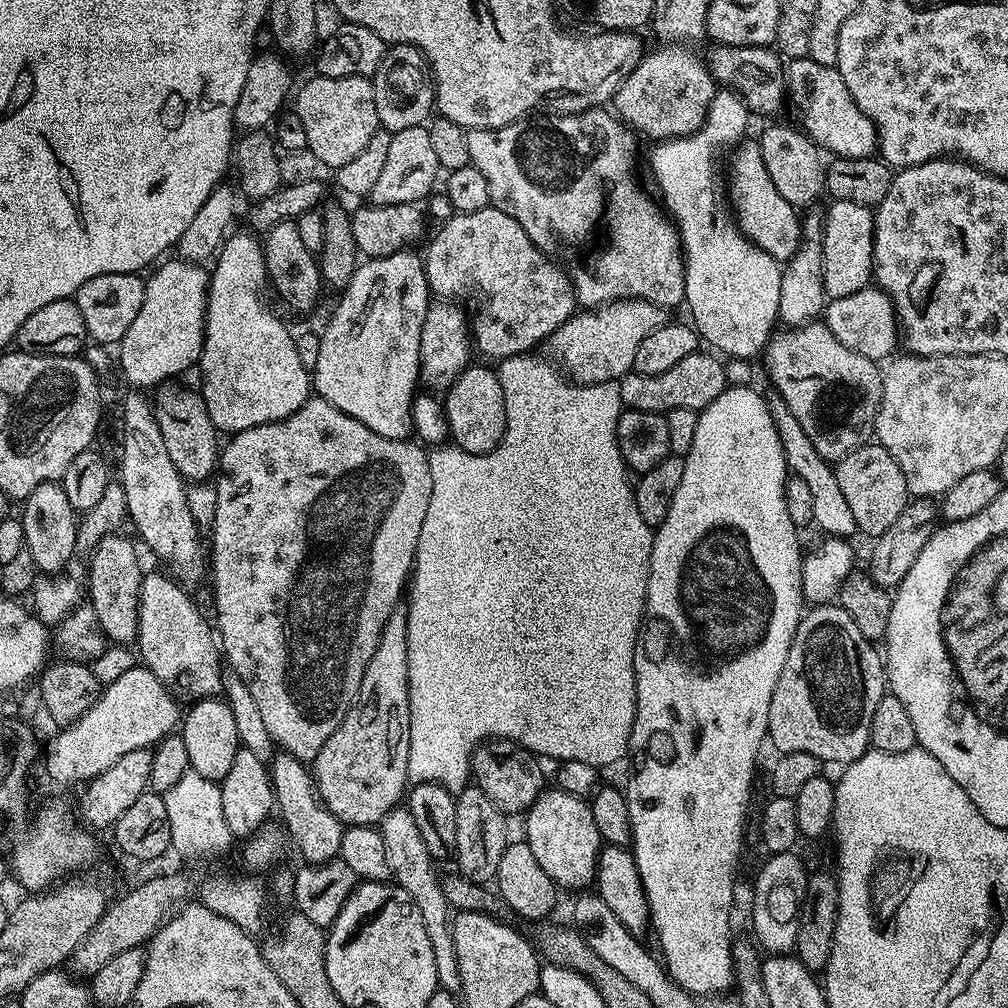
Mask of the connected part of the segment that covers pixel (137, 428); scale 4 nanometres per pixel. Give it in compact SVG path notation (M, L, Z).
M129 391L124 400L124 441L120 444L119 482L125 488L127 519L136 527L144 544L172 569L171 575L181 585L196 584L206 576L206 554L200 550L200 532L188 505L186 481L170 462L156 412L143 391Z

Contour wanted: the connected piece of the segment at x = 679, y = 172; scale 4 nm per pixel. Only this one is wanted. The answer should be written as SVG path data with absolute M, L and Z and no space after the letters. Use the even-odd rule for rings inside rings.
M717 91L708 106L705 122L697 132L651 145L653 148L648 156L648 168L652 171L652 180L656 183L657 190L660 191L662 207L676 225L680 247L684 249L684 304L692 311L691 323L705 345L713 344L708 346L713 349L721 348L716 350L733 360L752 362L755 361L755 356L757 359L768 347L768 341L772 339L778 324L782 264L740 231L740 226L726 203L722 168L716 165L716 159L723 148L731 149L745 139L748 116L750 117L750 109L737 92Z

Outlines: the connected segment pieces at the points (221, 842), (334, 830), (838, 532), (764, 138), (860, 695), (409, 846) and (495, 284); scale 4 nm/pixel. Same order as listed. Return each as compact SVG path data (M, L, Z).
M190 770L162 795L166 802L166 815L170 817L173 853L196 860L199 856L216 856L234 843L230 826L226 826L226 814L222 814L222 790L217 781L202 778L202 774Z
M280 750L270 761L272 778L272 795L274 808L286 829L289 841L296 843L296 848L310 864L325 864L327 860L339 857L342 846L342 834L345 825L334 813L322 803L316 794L316 778L312 775L309 765L303 760L294 758L289 752Z
M779 394L769 395L767 402L770 414L774 418L774 426L778 430L778 438L782 442L788 471L791 475L802 478L802 482L806 482L806 487L810 489L812 505L814 505L812 524L820 527L824 531L823 535L828 538L852 538L852 535L857 535L854 514L846 503L842 489L838 486L835 467L824 460L822 454L818 454L818 450L814 450L814 442L810 442L806 430L802 430L802 422L798 422L798 418L790 414L790 406L786 406L786 402Z
M772 124L758 136L758 143L762 150L762 162L777 187L778 194L782 194L782 198L786 198L786 202L790 202L797 210L804 210L812 206L807 204L812 204L820 195L825 195L826 160L823 160L825 157L820 145L815 144L807 132L796 128L791 128L788 124Z
M839 603L818 604L801 615L770 702L767 739L770 744L772 740L777 753L801 752L821 762L829 760L832 764L847 766L869 751L870 722L874 722L874 709L886 695L886 664L876 648L877 645L854 626L854 618L850 618Z
M397 806L384 815L384 819L380 821L378 827L382 834L382 842L386 842L386 858L390 861L391 879L396 887L406 890L406 894L410 894L414 906L418 906L418 910L422 914L426 934L430 934L430 946L434 950L434 966L438 972L439 985L445 991L459 991L460 975L452 941L450 907L442 892L441 877L438 873L436 874L437 865L432 859L430 850L426 850L426 842L422 842L422 833L418 831L418 822L414 822L414 817L410 814L408 807Z
M491 206L482 210L474 210L473 212L456 212L449 215L443 221L444 224L436 232L436 237L428 244L428 253L423 253L424 273L428 279L428 287L433 297L439 298L444 302L468 300L472 296L472 292L476 292L476 296L480 299L480 305L476 308L476 317L473 315L470 320L470 335L474 341L474 348L477 353L480 352L484 356L493 356L496 362L506 359L507 356L523 356L531 353L532 348L536 348L545 343L548 337L554 334L554 330L558 330L573 314L577 311L576 292L572 289L572 277L567 271L564 272L559 268L555 259L549 258L536 243L526 234L526 230L522 230L522 226L518 226L518 222L514 222L514 218L510 218L510 214L506 214L502 210Z

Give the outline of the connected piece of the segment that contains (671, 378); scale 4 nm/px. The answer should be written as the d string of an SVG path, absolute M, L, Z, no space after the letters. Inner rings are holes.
M697 350L694 354L682 358L678 366L670 366L670 370L664 371L663 374L640 374L633 370L627 376L620 377L618 383L621 405L625 409L650 410L661 414L679 408L702 410L710 406L710 402L714 402L714 398L718 398L718 394L722 394L726 387L725 365L719 355L704 351L708 350Z

